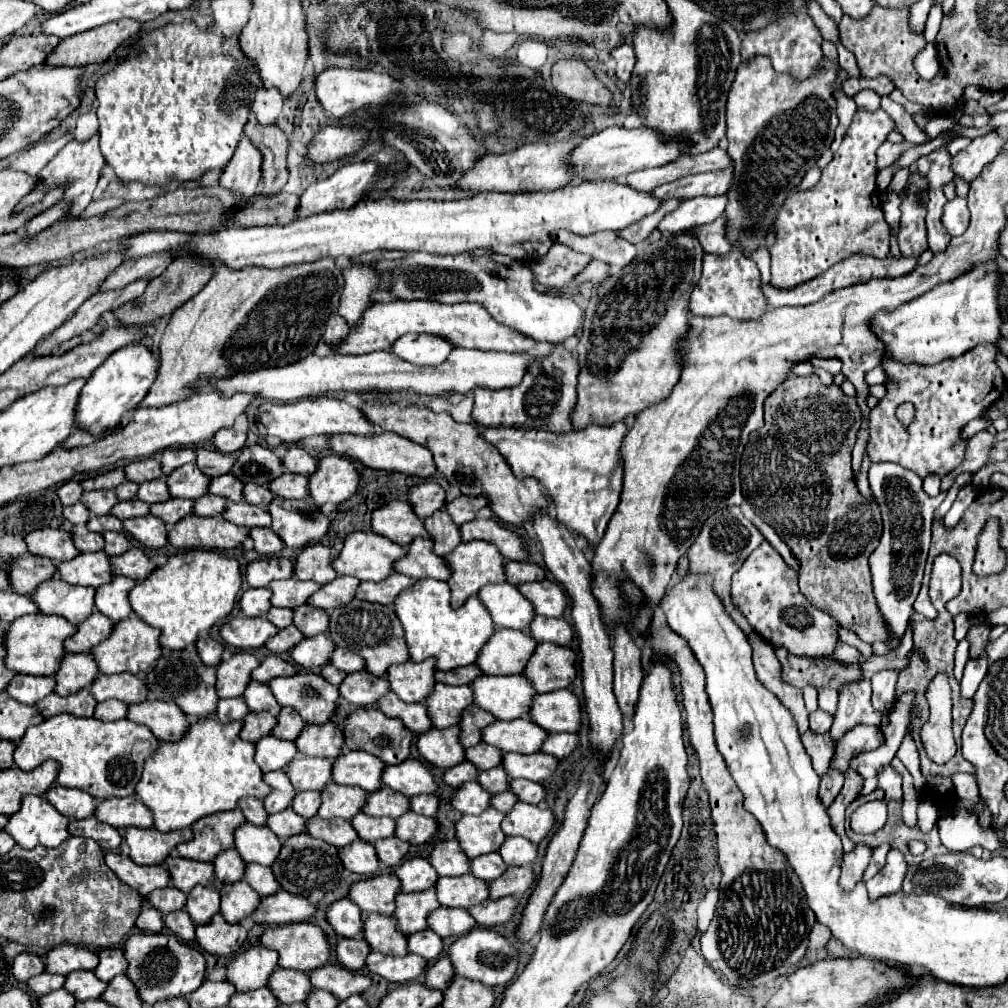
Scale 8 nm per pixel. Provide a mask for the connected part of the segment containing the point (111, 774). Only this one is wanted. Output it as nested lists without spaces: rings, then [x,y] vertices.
[[[58,714],[26,730],[22,740],[16,744],[14,764],[20,770],[32,770],[44,760],[56,760],[60,762],[56,776],[60,786],[80,788],[92,794],[96,800],[106,800],[134,794],[134,786],[140,780],[144,760],[154,754],[158,744],[160,742],[146,726],[130,720],[102,722],[96,718]]]

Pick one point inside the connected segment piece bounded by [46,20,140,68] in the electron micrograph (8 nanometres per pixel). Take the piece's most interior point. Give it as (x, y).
(94, 46)

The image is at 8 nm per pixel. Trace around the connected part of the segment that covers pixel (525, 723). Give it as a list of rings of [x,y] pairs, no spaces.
[[[516,718],[516,720],[494,720],[488,728],[482,730],[482,742],[500,748],[530,748],[530,750],[514,750],[518,754],[532,754],[538,752],[542,740],[546,738],[546,732],[536,726],[528,718]]]

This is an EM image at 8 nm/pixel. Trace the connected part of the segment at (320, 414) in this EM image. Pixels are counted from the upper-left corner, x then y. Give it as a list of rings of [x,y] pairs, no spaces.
[[[302,398],[296,402],[288,404],[270,404],[264,402],[258,408],[258,426],[262,432],[268,436],[278,436],[286,444],[296,444],[304,438],[318,436],[318,434],[374,434],[376,428],[368,418],[364,418],[362,410],[346,404],[344,400],[334,400],[334,398]]]

